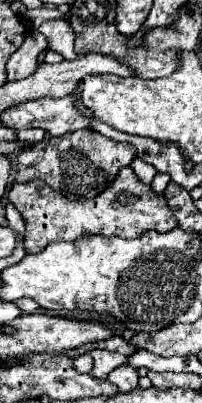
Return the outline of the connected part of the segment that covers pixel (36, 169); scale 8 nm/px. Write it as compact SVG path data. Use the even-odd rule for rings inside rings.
M75 131L67 137L51 137L49 133L39 143L26 148L17 157L17 183L29 183L31 179L43 179L55 191L61 191L69 201L89 201L111 185L121 167L129 165L135 157L135 147L127 143L107 141L97 133ZM47 146L47 157L41 153Z

